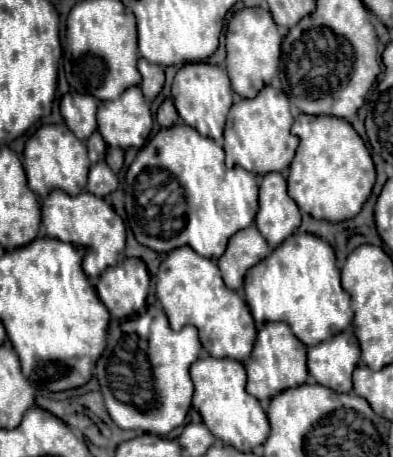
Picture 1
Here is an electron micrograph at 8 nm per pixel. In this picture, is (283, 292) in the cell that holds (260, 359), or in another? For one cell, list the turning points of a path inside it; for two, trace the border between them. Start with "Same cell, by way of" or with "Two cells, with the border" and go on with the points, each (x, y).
Two cells, with the border (258, 329), (267, 322), (285, 322), (293, 331), (293, 334), (308, 347)

